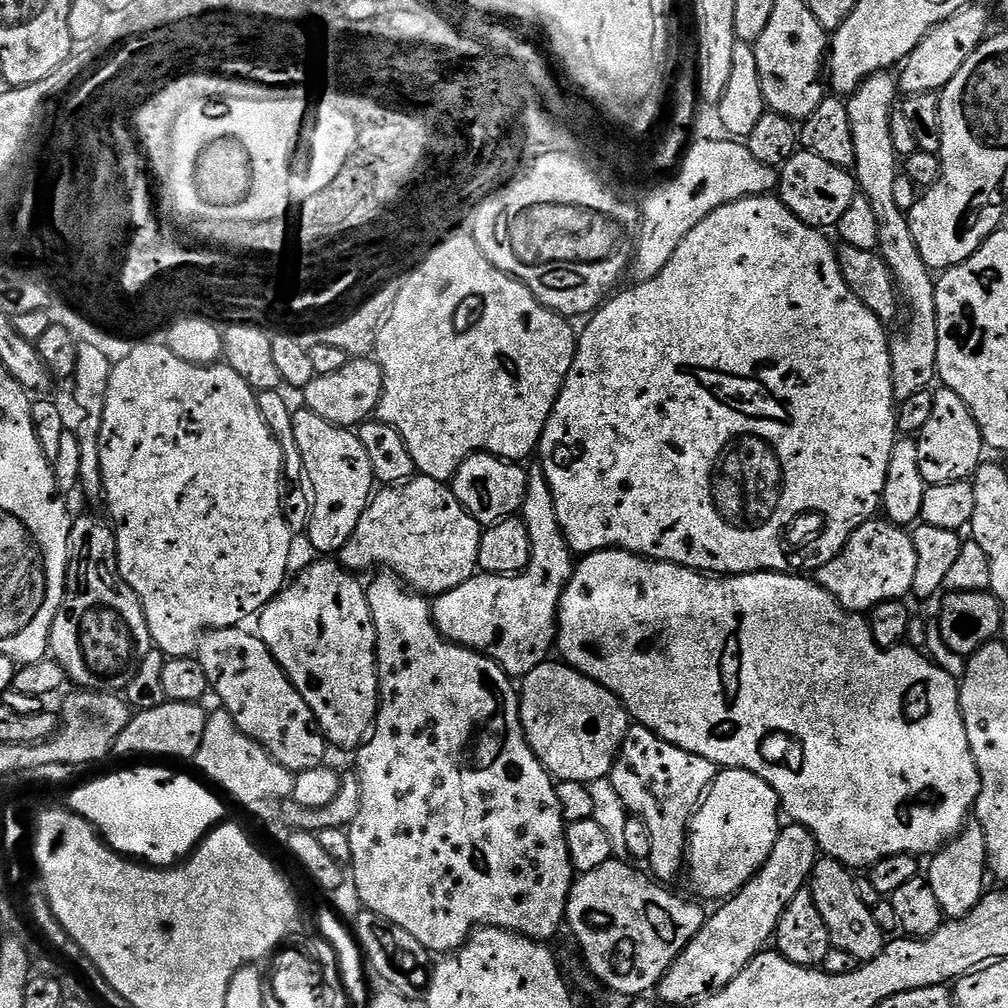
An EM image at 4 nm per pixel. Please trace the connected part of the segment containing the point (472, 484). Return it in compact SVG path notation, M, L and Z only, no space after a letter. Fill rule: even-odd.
M477 454L464 459L462 466L452 477L450 487L460 505L481 526L487 526L515 517L523 509L528 489L528 474L519 463L501 460L499 456Z

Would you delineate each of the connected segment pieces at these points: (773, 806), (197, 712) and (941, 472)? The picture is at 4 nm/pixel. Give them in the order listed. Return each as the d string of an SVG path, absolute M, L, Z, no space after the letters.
M745 768L717 771L704 799L690 817L686 849L689 886L701 896L701 901L723 902L735 896L770 858L781 827L780 799L765 780Z
M165 702L162 706L154 706L154 710L136 712L116 739L114 745L115 755L120 756L173 756L176 760L191 761L202 746L202 734L206 734L206 722L209 718L207 711L203 712L200 704L187 704L186 702Z
M941 387L939 391L932 400L928 417L924 420L924 429L916 440L918 470L922 470L922 478L929 486L975 477L976 469L980 467L985 459L984 452L986 453L978 422L974 422L974 414L970 414L966 402L962 402L962 398L954 394L954 390Z

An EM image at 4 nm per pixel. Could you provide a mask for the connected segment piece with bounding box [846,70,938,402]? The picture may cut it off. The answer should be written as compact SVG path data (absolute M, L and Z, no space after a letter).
M891 71L875 72L860 84L857 92L847 97L850 114L850 134L854 134L854 175L859 195L866 197L874 206L874 215L880 227L880 257L890 266L896 279L903 307L908 312L908 325L897 336L891 337L890 370L892 385L897 401L904 402L919 394L937 379L938 326L936 325L936 280L933 273L922 262L914 234L908 225L908 217L894 202L894 182L898 175L898 157L894 150L894 138L890 134L892 113L897 107L898 80Z

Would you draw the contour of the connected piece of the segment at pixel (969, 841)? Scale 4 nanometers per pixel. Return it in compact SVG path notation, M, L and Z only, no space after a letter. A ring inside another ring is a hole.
M972 822L952 843L944 845L927 861L928 885L930 890L934 890L934 898L938 898L938 906L947 919L961 920L963 916L968 916L970 910L974 910L974 906L978 906L978 902L986 894L984 876L986 878L989 871L987 856L986 834L980 824Z

